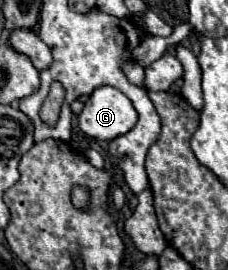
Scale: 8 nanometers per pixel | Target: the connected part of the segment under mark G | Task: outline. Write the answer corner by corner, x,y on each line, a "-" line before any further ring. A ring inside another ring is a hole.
101,86
85,102
79,114
79,128
89,138
113,140
127,134
137,118
137,110
123,92
113,86

